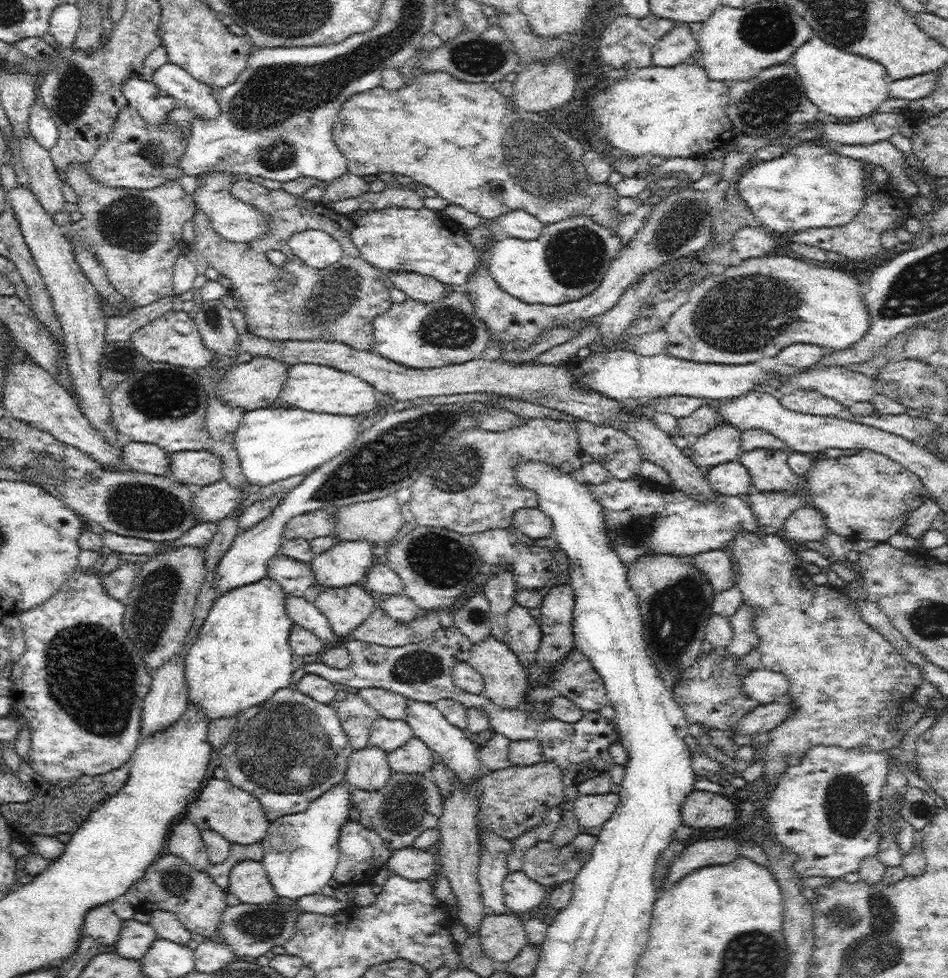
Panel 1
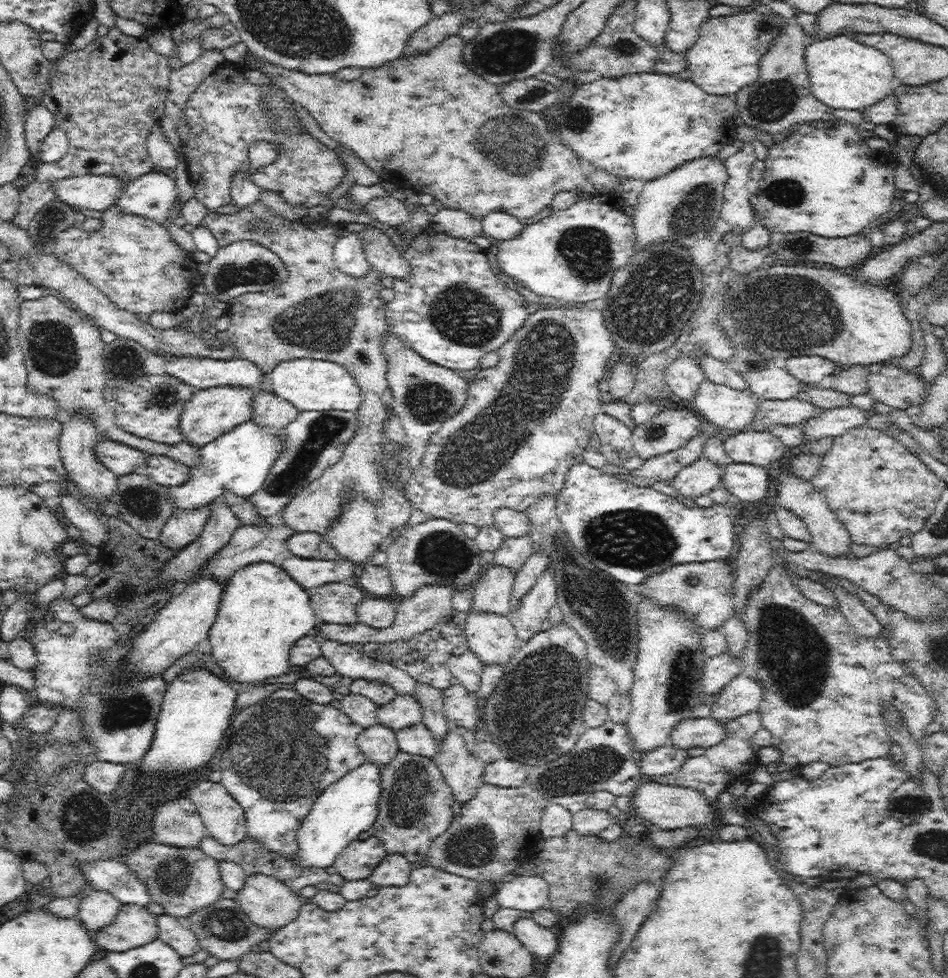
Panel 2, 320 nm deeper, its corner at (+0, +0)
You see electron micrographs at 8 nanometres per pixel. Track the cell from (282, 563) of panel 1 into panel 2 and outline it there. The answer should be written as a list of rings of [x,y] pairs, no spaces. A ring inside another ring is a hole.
[[[293,556],[287,558],[281,566],[296,583],[306,590],[328,583],[349,582],[355,578],[353,576],[354,563],[340,556],[334,560]]]

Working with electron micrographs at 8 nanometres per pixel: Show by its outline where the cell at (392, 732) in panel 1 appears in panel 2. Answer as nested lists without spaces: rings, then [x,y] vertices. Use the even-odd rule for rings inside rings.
[[[396,696],[394,700],[378,708],[378,724],[394,732],[415,726],[422,720],[422,710],[415,696]]]

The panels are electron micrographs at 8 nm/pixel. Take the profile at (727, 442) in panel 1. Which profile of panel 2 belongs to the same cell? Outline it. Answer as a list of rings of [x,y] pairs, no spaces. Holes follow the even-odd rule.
[[[700,456],[694,464],[680,469],[673,478],[672,488],[680,498],[696,498],[722,486],[723,467]]]

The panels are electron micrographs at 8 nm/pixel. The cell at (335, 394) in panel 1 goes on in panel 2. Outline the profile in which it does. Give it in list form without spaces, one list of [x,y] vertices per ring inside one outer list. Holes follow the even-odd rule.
[[[298,358],[280,362],[269,375],[274,394],[288,400],[298,410],[358,411],[362,402],[356,379],[340,364],[327,359]]]

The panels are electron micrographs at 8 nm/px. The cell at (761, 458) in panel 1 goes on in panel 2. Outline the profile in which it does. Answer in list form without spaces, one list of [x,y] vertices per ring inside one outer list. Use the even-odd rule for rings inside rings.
[[[786,463],[782,467],[782,471],[777,486],[779,496],[776,498],[776,506],[790,510],[807,524],[811,536],[810,544],[822,554],[826,556],[851,556],[850,544],[853,542],[850,540],[850,533],[834,515],[825,496],[811,485],[810,480],[804,480],[791,472]]]

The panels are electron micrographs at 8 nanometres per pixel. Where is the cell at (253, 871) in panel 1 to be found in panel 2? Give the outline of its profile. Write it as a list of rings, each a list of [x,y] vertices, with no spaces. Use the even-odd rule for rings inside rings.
[[[252,874],[244,880],[244,886],[238,890],[235,901],[249,916],[253,924],[267,928],[269,932],[276,932],[278,928],[292,922],[300,912],[300,906],[305,900],[295,893],[287,884],[274,876],[265,874]]]

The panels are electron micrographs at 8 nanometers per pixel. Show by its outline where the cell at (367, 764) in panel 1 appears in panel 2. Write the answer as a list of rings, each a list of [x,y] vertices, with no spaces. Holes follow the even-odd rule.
[[[378,723],[366,728],[358,736],[356,745],[367,756],[368,762],[381,768],[388,766],[400,752],[395,732]]]

